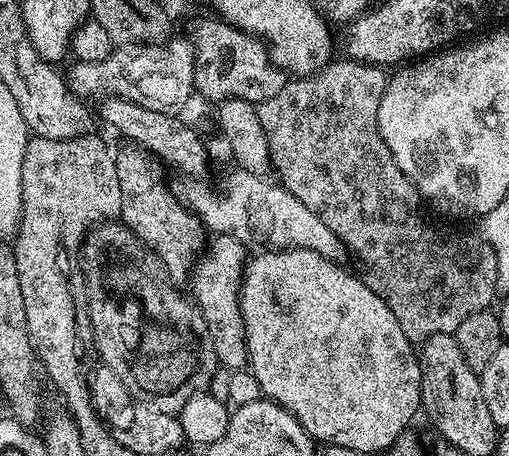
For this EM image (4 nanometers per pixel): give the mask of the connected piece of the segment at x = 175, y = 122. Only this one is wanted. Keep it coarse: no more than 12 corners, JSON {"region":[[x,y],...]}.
{"region":[[107,96],[100,115],[182,175],[200,177],[208,151],[183,118]]}

